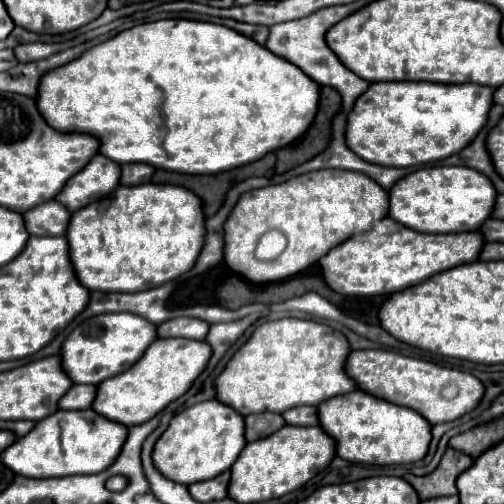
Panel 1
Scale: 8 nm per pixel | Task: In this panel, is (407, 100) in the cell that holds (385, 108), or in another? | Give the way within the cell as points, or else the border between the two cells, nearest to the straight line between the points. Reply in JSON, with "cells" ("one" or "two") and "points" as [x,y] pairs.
{"cells":"one","points":[[396,110]]}

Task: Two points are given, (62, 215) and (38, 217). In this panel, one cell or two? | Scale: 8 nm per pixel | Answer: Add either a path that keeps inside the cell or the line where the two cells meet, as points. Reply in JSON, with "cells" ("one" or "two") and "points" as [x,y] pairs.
{"cells":"one","points":[[48,209]]}

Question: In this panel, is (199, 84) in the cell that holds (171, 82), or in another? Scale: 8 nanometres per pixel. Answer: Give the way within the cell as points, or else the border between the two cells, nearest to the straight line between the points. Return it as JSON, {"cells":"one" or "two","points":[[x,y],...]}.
{"cells":"one","points":[[182,84]]}

